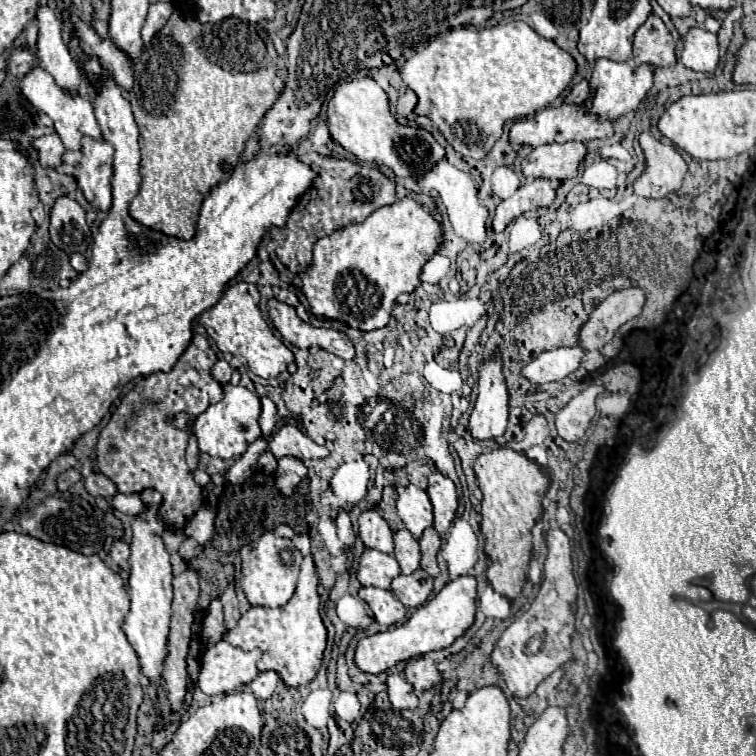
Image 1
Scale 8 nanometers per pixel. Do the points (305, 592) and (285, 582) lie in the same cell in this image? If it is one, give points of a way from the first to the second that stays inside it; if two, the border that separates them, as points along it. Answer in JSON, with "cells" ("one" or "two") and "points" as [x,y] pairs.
{"cells":"two","points":[[252,607],[278,608],[284,606],[295,593],[300,567],[304,558]]}

